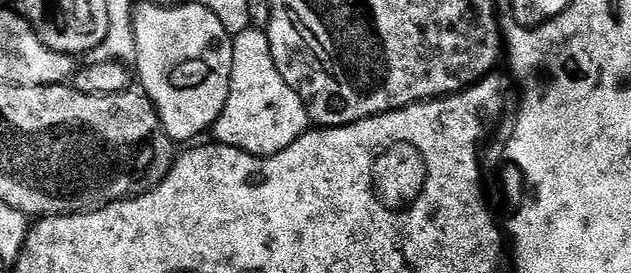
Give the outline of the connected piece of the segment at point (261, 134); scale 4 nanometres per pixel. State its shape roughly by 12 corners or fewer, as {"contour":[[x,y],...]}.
{"contour":[[266,30],[233,39],[216,140],[276,155],[309,129]]}

